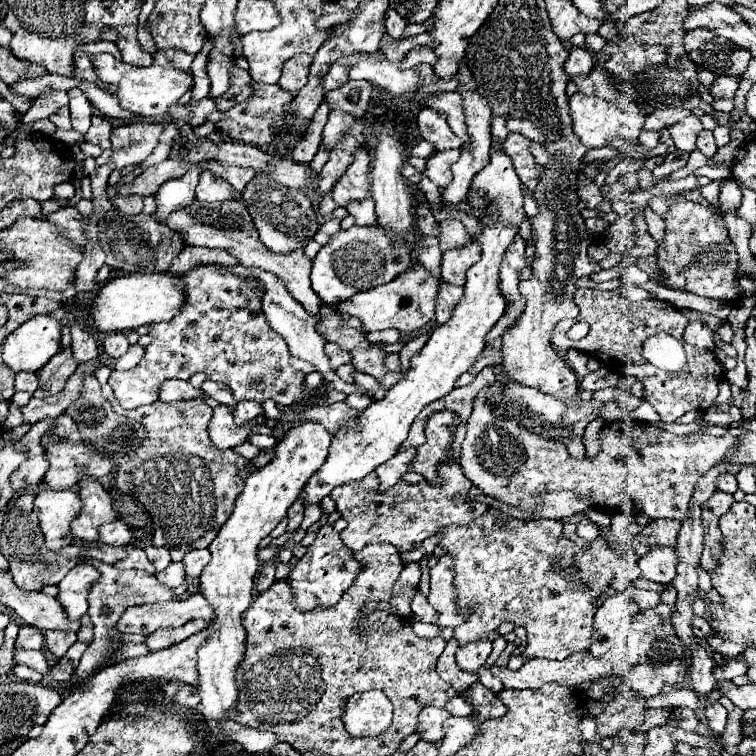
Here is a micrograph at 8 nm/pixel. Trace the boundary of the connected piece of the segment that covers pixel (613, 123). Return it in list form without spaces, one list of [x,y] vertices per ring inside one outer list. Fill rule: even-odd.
[[[576,92],[570,98],[570,116],[574,120],[574,132],[588,148],[604,148],[604,146],[618,148],[622,140],[628,138],[628,134],[640,134],[648,112],[650,112],[648,106],[640,106],[640,110],[618,110],[616,104],[610,104],[596,96],[584,96],[582,92]]]

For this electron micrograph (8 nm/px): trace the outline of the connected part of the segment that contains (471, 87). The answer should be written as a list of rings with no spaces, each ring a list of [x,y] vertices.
[[[462,60],[460,66],[458,66],[458,88],[456,92],[460,92],[462,100],[464,100],[464,114],[466,114],[466,128],[468,128],[468,136],[470,136],[470,142],[464,144],[460,148],[462,156],[460,160],[452,166],[452,174],[454,174],[454,180],[448,188],[444,188],[444,200],[450,202],[450,204],[458,204],[460,200],[464,200],[470,184],[472,184],[472,176],[476,176],[476,172],[480,172],[488,160],[490,160],[490,146],[492,146],[492,134],[490,134],[490,122],[492,122],[492,110],[488,108],[488,100],[484,100],[484,96],[480,96],[478,88],[476,88],[476,82],[466,66],[466,62]]]

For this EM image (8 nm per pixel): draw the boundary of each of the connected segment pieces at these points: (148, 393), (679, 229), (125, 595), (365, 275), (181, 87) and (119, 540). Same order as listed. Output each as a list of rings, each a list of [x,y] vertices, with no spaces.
[[[200,264],[182,276],[186,284],[184,292],[188,292],[184,308],[168,322],[150,324],[148,334],[152,342],[146,346],[138,366],[126,372],[112,370],[110,374],[108,384],[126,410],[156,402],[164,380],[190,380],[198,372],[204,372],[210,380],[228,384],[238,402],[274,400],[278,406],[294,406],[314,396],[316,388],[306,388],[304,374],[290,366],[284,338],[272,332],[264,320],[260,284],[256,280],[232,276],[228,268],[220,268],[218,264]]]
[[[680,194],[668,196],[674,200],[664,216],[664,244],[658,246],[658,264],[668,274],[668,286],[674,290],[692,292],[720,302],[742,298],[738,290],[738,252],[732,244],[722,214],[708,206],[684,200]]]
[[[84,560],[88,564],[92,564],[96,570],[100,570],[100,580],[92,586],[90,590],[90,618],[92,618],[92,624],[94,624],[94,642],[88,646],[88,650],[84,652],[74,676],[78,682],[84,682],[86,678],[90,678],[96,670],[100,670],[106,660],[110,658],[110,654],[116,650],[114,646],[114,638],[112,638],[112,630],[116,626],[116,622],[120,620],[122,612],[130,606],[140,606],[140,604],[154,604],[154,602],[170,602],[174,600],[174,592],[170,586],[166,584],[160,584],[158,578],[154,574],[146,574],[146,572],[140,572],[140,570],[120,570],[112,564],[104,564],[104,562],[98,562],[98,560]]]
[[[352,226],[350,230],[340,230],[326,246],[322,246],[314,258],[310,280],[314,292],[324,304],[338,304],[356,292],[364,292],[394,280],[400,272],[410,268],[410,262],[410,250],[392,248],[392,240],[388,240],[388,232],[384,232],[384,228]]]
[[[96,54],[96,56],[92,56],[92,66],[94,66],[98,80],[102,80],[104,84],[118,86],[116,98],[120,100],[120,106],[124,110],[138,114],[138,116],[146,116],[146,118],[162,118],[166,114],[166,110],[174,102],[178,102],[180,96],[194,84],[192,74],[178,70],[172,62],[168,62],[164,66],[152,64],[148,68],[132,68],[130,64],[116,62],[112,54]]]
[[[114,520],[100,528],[100,542],[108,546],[124,546],[130,544],[130,540],[132,540],[132,530],[122,520]]]

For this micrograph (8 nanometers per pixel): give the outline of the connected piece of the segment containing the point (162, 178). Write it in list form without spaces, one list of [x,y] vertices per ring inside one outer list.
[[[164,160],[156,166],[146,168],[134,182],[124,184],[118,188],[118,196],[128,196],[128,194],[138,194],[138,196],[154,196],[158,188],[170,180],[170,178],[180,178],[182,174],[188,172],[186,164],[180,164],[178,160]]]

